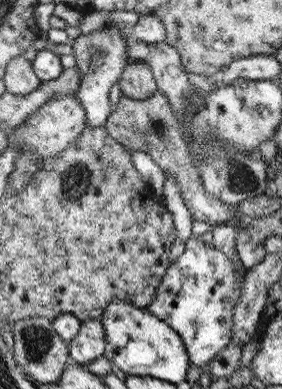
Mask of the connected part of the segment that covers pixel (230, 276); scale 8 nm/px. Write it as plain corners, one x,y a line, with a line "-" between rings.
190,236
184,252
168,268
148,311
173,326
183,338
187,353
200,369
215,359
234,335
235,305
242,295
244,277
222,251
205,243
201,237

